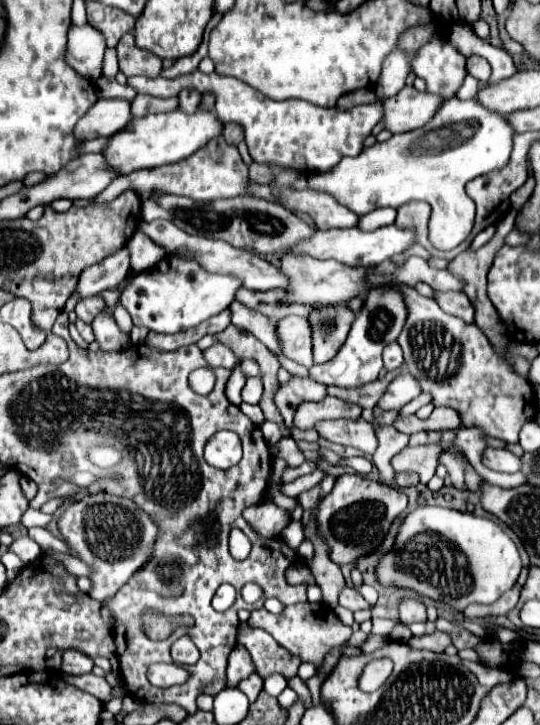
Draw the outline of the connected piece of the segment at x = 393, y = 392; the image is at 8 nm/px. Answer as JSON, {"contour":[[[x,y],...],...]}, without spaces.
{"contour":[[[401,373],[401,375],[397,375],[397,379],[393,379],[389,383],[389,387],[385,389],[377,407],[381,407],[381,409],[401,409],[405,403],[415,399],[419,393],[421,393],[419,383],[415,383],[415,379],[409,377],[409,373]]]}

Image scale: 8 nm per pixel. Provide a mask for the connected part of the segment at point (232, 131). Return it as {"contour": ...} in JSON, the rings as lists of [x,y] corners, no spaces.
{"contour":[[[225,123],[225,131],[223,131],[223,137],[227,143],[233,143],[233,145],[239,145],[243,141],[243,129],[239,125],[233,125],[233,123]]]}

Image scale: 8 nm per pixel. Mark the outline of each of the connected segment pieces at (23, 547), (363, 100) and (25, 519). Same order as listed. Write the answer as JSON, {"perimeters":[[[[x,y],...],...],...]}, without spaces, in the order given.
{"perimeters":[[[[27,533],[19,535],[9,549],[11,549],[23,563],[33,563],[33,561],[37,561],[37,559],[41,557],[41,547],[39,547]]],[[[361,89],[361,91],[353,91],[345,97],[341,97],[337,101],[337,109],[353,109],[357,105],[367,105],[377,101],[377,93],[373,89]]],[[[28,508],[21,518],[21,524],[26,529],[35,526],[45,527],[50,521],[51,515],[44,514],[41,511],[34,511],[32,508]]]]}

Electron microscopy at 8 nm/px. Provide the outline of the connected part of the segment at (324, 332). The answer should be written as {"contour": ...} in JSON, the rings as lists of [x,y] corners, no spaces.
{"contour":[[[345,305],[315,309],[309,317],[313,325],[313,361],[325,363],[337,355],[345,343],[355,313]]]}

